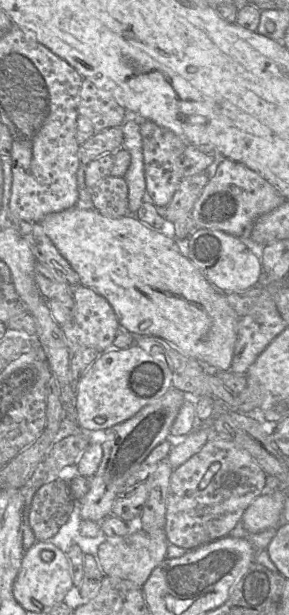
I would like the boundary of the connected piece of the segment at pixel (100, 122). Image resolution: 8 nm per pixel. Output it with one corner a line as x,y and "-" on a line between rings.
83,78
78,114
88,118
94,133
98,133
105,129
120,127
125,120
126,110
118,104
111,93
99,89
89,79

